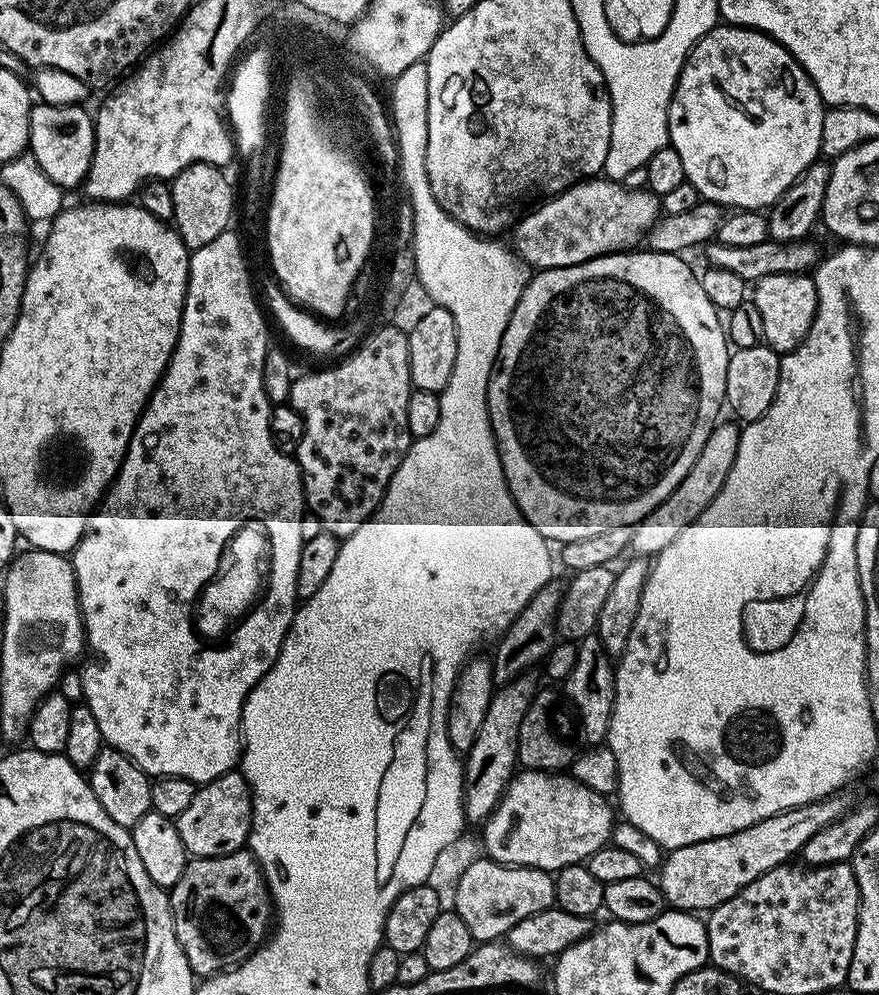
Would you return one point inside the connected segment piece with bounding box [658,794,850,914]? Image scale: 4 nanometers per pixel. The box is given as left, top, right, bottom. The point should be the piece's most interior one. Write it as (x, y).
(703, 875)

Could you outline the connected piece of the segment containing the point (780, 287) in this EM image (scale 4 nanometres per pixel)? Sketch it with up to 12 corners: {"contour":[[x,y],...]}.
{"contour":[[803,272],[755,281],[750,303],[764,343],[803,344],[816,317],[816,281]]}

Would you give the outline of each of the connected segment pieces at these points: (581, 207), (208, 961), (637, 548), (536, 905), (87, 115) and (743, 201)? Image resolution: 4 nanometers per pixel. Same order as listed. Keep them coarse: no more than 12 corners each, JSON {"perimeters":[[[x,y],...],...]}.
{"perimeters":[[[585,178],[513,223],[529,269],[627,252],[655,192]],[[248,850],[189,859],[170,889],[200,978],[265,943],[274,905]],[[717,423],[686,478],[632,525],[637,557],[696,523],[736,461],[741,425]],[[477,858],[454,910],[496,942],[556,904],[553,873]],[[40,102],[30,154],[62,190],[79,189],[96,149],[93,113]],[[720,22],[668,107],[685,181],[768,210],[821,155],[824,100]]]}

